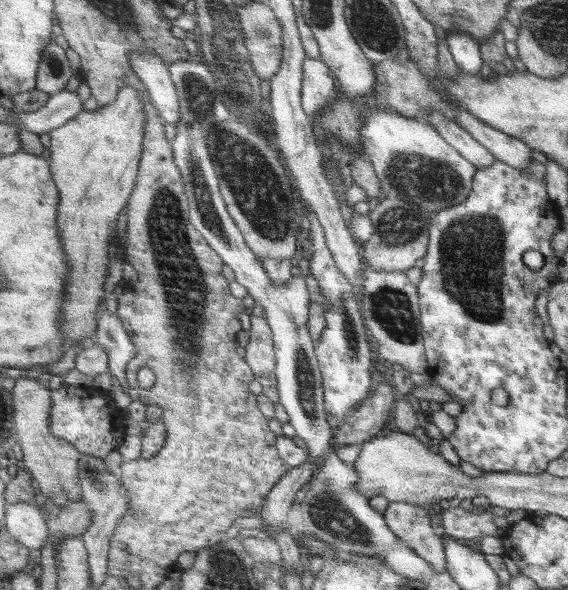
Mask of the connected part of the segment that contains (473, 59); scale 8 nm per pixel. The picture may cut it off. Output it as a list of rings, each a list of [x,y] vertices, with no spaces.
[[[459,31],[450,33],[446,41],[459,71],[472,73],[472,75],[478,74],[483,66],[479,43]]]

